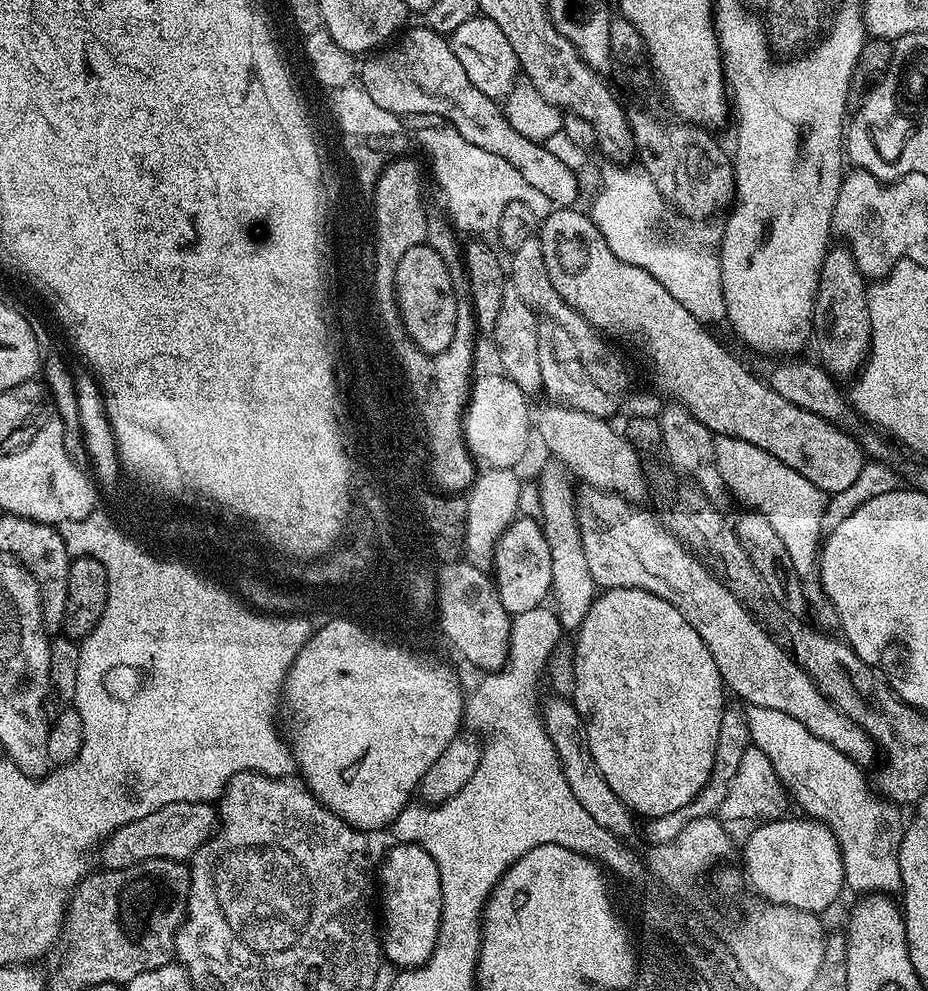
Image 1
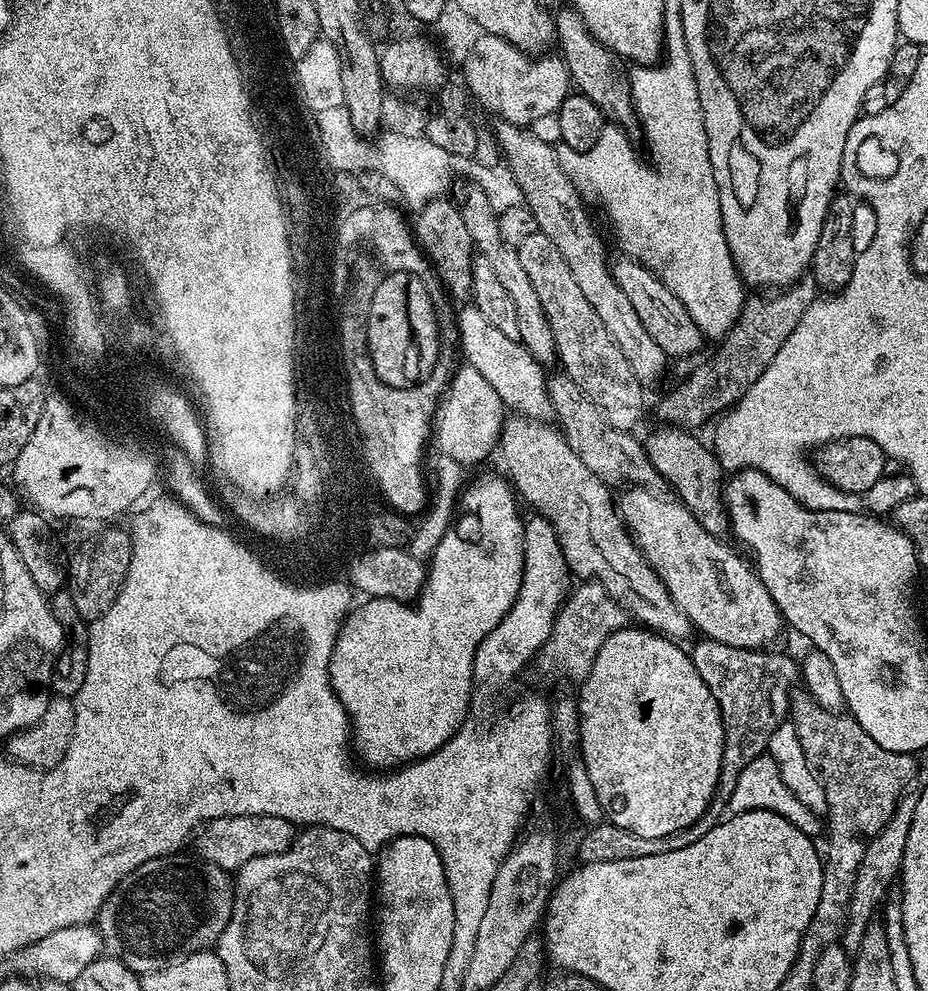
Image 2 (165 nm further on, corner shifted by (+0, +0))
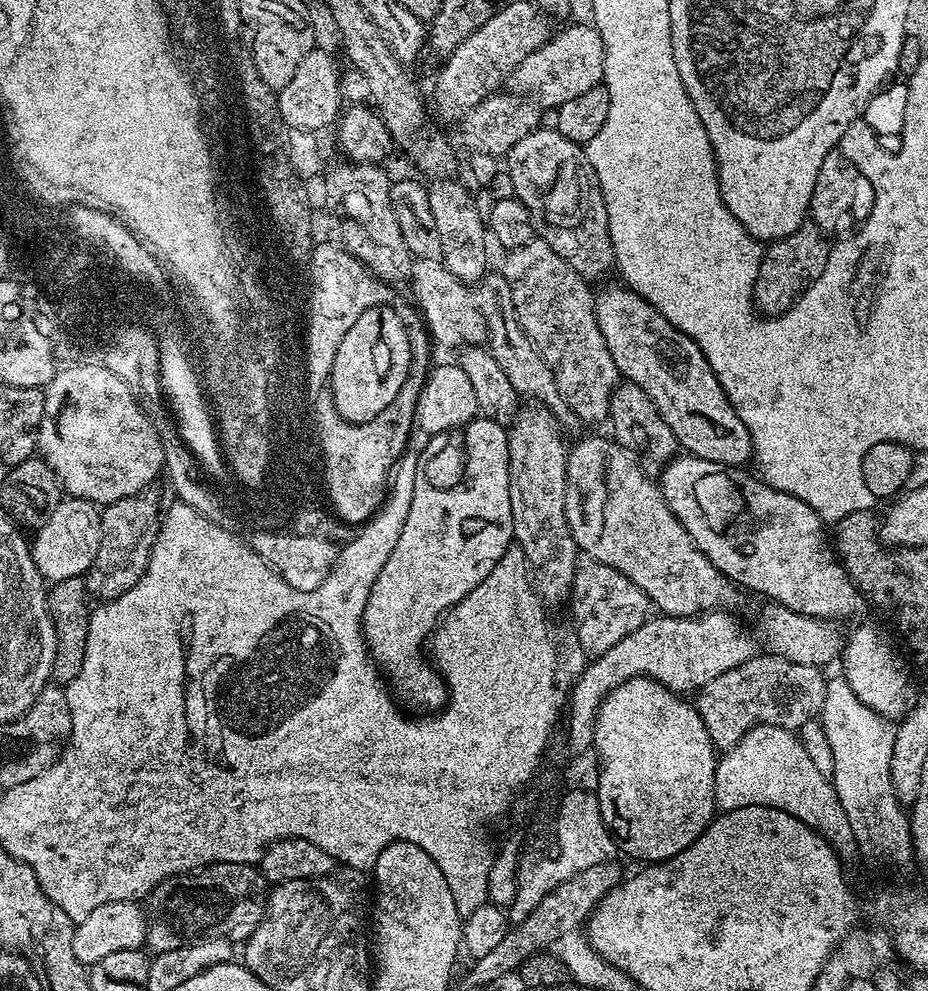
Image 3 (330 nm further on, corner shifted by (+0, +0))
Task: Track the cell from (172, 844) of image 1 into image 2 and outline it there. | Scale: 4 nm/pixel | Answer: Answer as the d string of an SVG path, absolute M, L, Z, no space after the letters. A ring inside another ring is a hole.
M227 816L210 820L195 833L197 857L208 860L229 874L235 873L250 858L278 854L292 845L294 825L286 818L273 816Z

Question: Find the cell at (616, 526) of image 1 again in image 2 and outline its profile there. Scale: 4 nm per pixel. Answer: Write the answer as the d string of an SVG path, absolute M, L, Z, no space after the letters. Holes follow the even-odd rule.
M509 415L504 421L504 429L500 431L498 452L499 455L504 455L504 464L508 467L506 476L515 495L523 503L525 500L526 503L533 504L540 511L539 515L552 524L569 573L573 577L580 576L576 578L601 584L610 594L610 598L614 598L614 602L618 602L633 621L653 632L659 632L660 635L669 638L681 638L680 636L690 632L686 614L682 614L680 607L670 598L666 586L658 578L655 570L648 565L648 559L641 554L640 547L636 545L636 541L625 528L624 521L620 519L614 496L608 493L609 485L595 476L590 466L586 466L586 462L582 462L582 458L574 454L574 450L570 450L559 427L542 420L534 420L531 416Z

